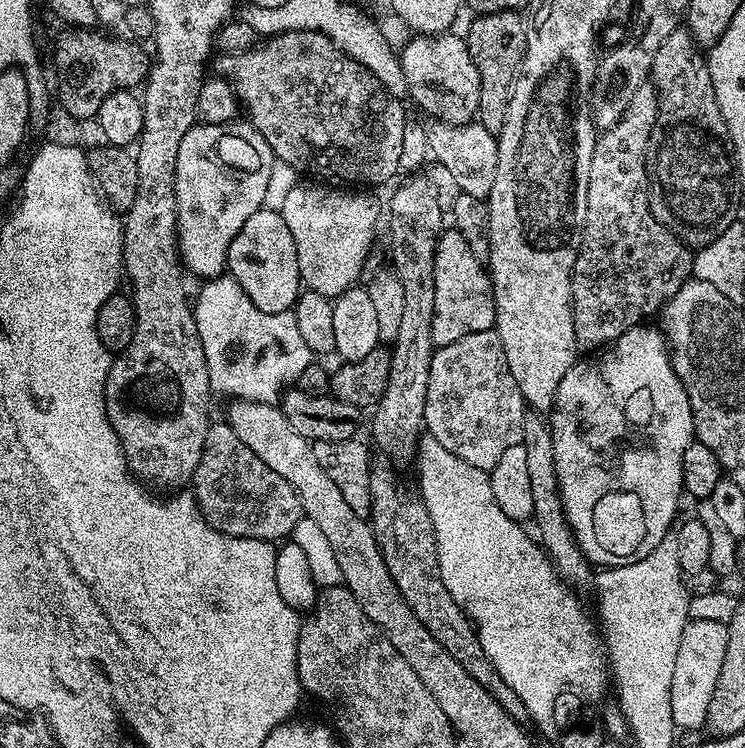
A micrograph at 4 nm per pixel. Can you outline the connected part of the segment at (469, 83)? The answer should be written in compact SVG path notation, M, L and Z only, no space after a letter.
M413 35L413 40L399 49L399 60L407 95L426 115L432 116L428 118L441 124L471 124L478 116L478 66L474 66L474 58L470 58L467 39L463 35L452 35Z

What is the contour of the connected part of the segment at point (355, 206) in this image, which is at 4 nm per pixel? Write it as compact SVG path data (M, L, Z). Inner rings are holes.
M316 182L308 183L312 184L296 183L294 190L290 190L286 202L278 211L284 217L286 226L290 226L290 234L294 234L294 246L298 250L298 270L303 287L309 292L335 298L359 281L356 279L368 260L368 251L371 250L372 239L376 236L376 208L372 205L370 197L360 193L363 191L345 190L340 186L321 186Z

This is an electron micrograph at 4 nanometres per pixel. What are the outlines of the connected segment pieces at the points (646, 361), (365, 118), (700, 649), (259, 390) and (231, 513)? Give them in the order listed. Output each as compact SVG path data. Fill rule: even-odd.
M637 326L626 330L611 344L607 345L599 354L589 355L587 358L577 359L575 364L566 370L562 382L558 382L558 394L552 403L550 413L550 431L554 442L554 470L558 476L558 490L562 498L564 513L572 533L576 535L578 546L588 563L601 569L626 566L630 562L638 562L662 542L666 533L673 531L672 523L676 520L676 511L680 508L680 496L685 495L682 482L682 454L686 454L686 446L694 443L694 418L690 410L690 398L686 398L683 382L674 374L672 354L668 341L664 339L663 331L659 327L644 328Z
M308 29L290 33L278 33L261 39L245 52L224 54L219 58L221 60L216 64L217 70L221 72L219 75L225 81L228 79L232 83L232 88L236 91L234 93L235 99L238 101L243 115L244 112L248 115L245 116L247 123L251 124L254 130L258 130L258 134L262 134L262 138L266 138L273 157L286 162L290 167L296 169L297 173L309 172L312 175L309 177L319 178L324 182L339 182L344 186L364 186L360 184L384 184L399 170L400 159L404 156L404 108L400 105L402 104L401 101L392 96L384 88L382 82L366 66L360 65L354 58L348 57L323 33L311 32Z
M689 619L686 630L682 630L682 642L678 642L678 659L674 661L674 679L670 681L670 714L674 714L677 729L692 732L695 728L703 729L708 722L710 698L714 698L714 686L718 686L718 674L722 674L722 662L726 659L726 642L728 641L728 625L722 621L706 621Z
M230 274L205 279L200 293L194 296L194 311L198 338L206 354L213 393L225 392L228 398L249 400L258 404L276 404L289 386L295 385L298 374L314 363L314 353L308 349L298 331L295 311L270 314L253 306L240 283Z
M226 422L213 423L209 427L202 458L198 462L196 473L192 475L190 488L208 525L234 538L280 542L291 537L288 535L299 526L300 520L305 519L304 507L300 505L294 486L290 486L290 482L282 478L282 474L274 474L274 470L270 470L270 466L266 466L266 462L262 462L262 458L258 458L258 454L254 454L254 450L250 450L250 446L246 446L246 442L242 442L242 438L238 438L238 434L234 434L234 430Z

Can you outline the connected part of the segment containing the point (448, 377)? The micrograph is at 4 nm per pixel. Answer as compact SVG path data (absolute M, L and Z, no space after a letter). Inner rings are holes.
M495 330L466 334L466 338L433 351L430 382L426 382L424 428L450 454L458 454L462 462L491 473L504 451L522 443L525 411L518 382L514 382L514 374L506 366L506 354Z

